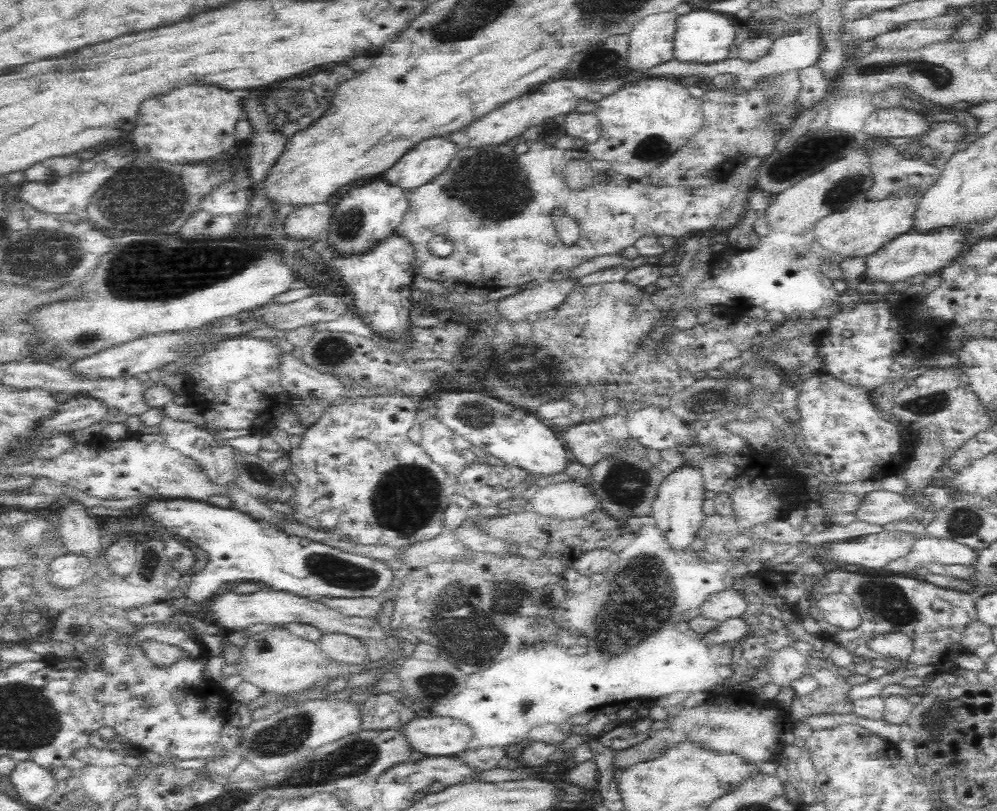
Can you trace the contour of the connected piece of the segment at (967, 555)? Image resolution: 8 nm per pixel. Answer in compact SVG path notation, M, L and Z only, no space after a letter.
M920 533L913 542L911 552L895 561L888 561L885 571L894 575L911 575L919 574L922 570L936 563L968 566L972 564L977 554L978 551L955 540L939 539Z

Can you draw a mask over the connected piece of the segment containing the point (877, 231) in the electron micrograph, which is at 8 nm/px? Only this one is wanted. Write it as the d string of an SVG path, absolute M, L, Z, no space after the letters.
M918 185L896 189L884 200L858 200L843 212L835 212L821 219L814 226L818 248L843 254L849 259L856 259L858 264L876 250L883 248L898 236L907 234L915 228L916 212L923 198Z

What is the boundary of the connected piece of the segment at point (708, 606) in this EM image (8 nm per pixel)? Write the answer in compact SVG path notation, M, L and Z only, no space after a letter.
M732 583L726 590L712 594L702 606L699 613L704 617L724 622L728 619L741 617L746 612L747 604L742 590Z

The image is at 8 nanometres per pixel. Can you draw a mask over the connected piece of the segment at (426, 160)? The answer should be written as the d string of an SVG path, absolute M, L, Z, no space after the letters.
M440 136L422 140L410 148L392 168L388 168L384 178L409 192L436 178L450 164L458 149L454 141L444 140Z

